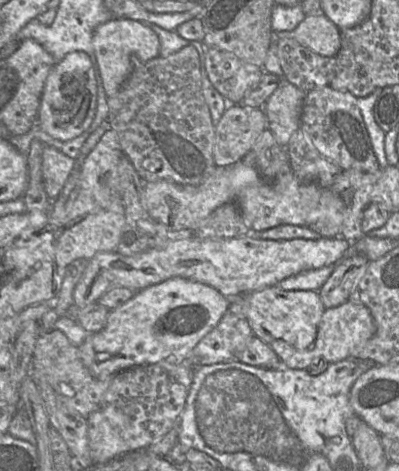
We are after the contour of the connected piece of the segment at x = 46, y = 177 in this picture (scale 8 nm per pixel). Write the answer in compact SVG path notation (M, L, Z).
M44 145L42 151L42 180L44 190L52 200L57 198L65 186L76 160L60 150Z

